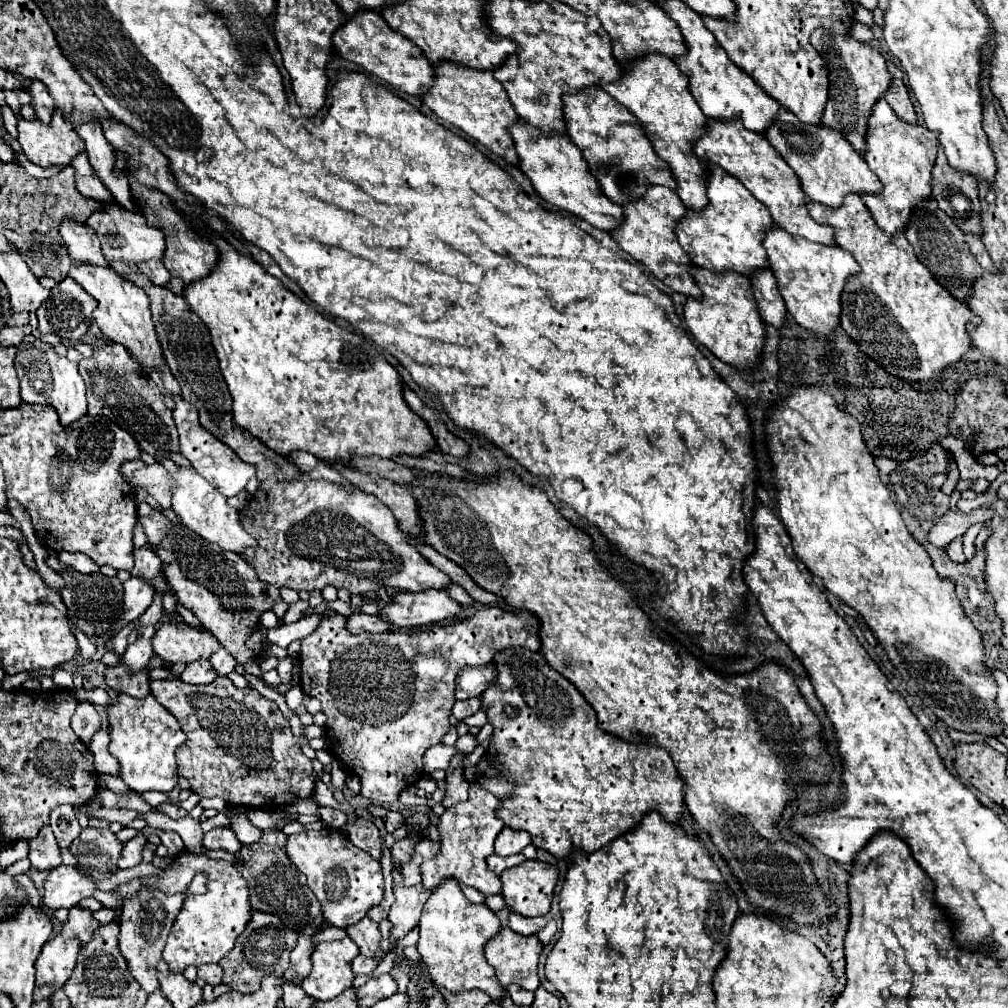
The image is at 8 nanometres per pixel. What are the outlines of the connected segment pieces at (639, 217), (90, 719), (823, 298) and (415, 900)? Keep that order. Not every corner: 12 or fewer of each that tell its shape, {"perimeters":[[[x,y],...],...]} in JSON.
{"perimeters":[[[654,185],[624,207],[620,249],[672,291],[700,299],[674,235],[686,207]],[[78,701],[72,729],[84,743],[100,729],[92,703]],[[780,227],[764,245],[788,313],[814,337],[840,323],[860,265]],[[394,885],[390,951],[418,925],[430,893]]]}

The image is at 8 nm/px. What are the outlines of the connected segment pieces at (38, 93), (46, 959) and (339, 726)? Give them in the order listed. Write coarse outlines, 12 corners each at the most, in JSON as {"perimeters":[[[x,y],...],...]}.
{"perimeters":[[[32,81],[26,91],[32,95],[36,119],[50,121],[54,99],[46,85]],[[52,937],[36,961],[36,987],[62,989],[78,941]],[[500,607],[422,633],[324,613],[300,687],[326,751],[394,803],[450,729],[456,675],[538,619]]]}

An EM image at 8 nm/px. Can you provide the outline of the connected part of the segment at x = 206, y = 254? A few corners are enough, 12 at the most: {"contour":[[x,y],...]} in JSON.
{"contour":[[132,181],[148,225],[166,235],[162,263],[184,283],[206,277],[216,247],[162,191]]}

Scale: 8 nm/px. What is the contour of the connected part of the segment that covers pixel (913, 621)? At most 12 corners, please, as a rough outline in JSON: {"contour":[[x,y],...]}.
{"contour":[[792,387],[766,429],[796,557],[946,727],[1004,735],[954,583],[858,421]]}

